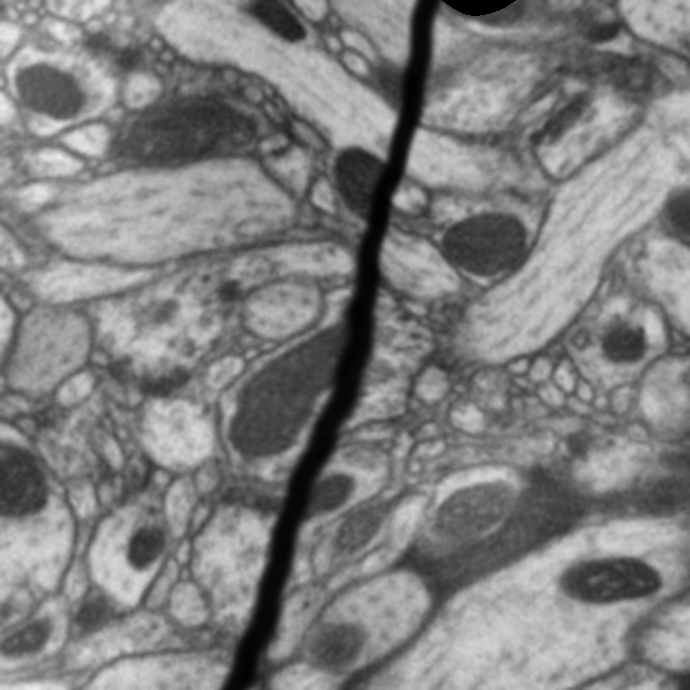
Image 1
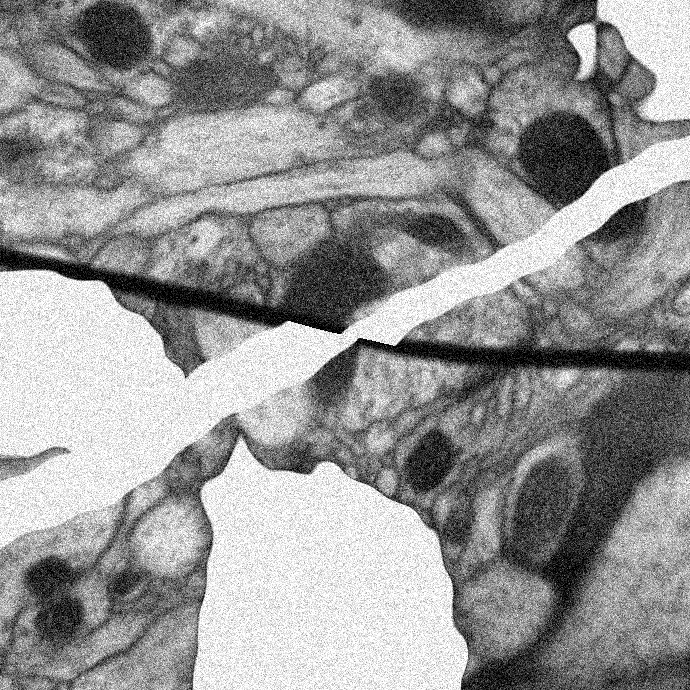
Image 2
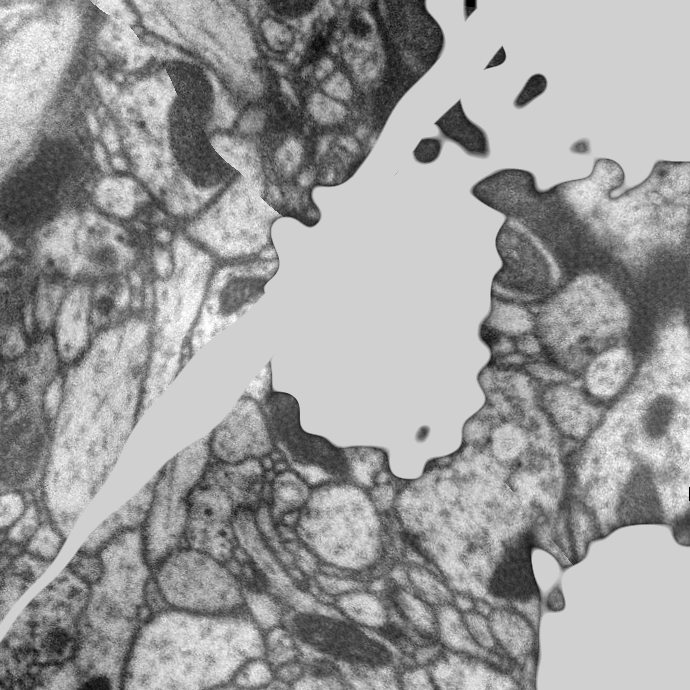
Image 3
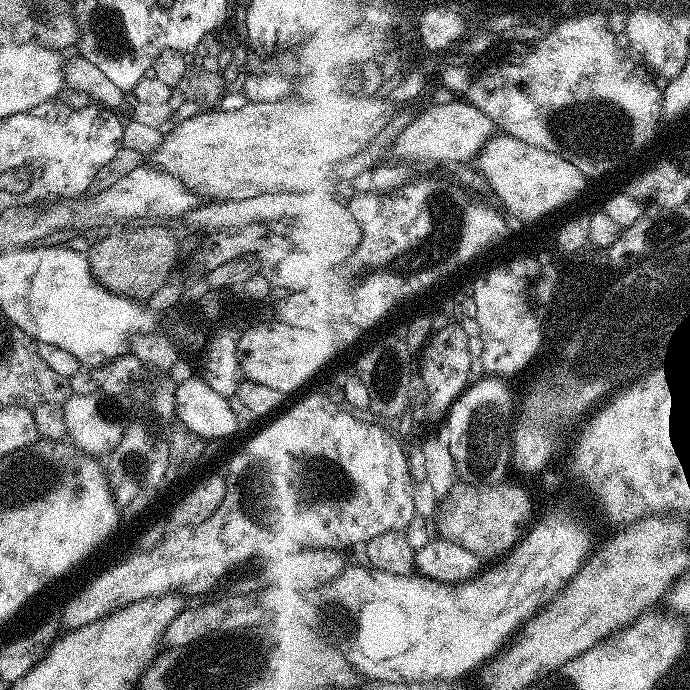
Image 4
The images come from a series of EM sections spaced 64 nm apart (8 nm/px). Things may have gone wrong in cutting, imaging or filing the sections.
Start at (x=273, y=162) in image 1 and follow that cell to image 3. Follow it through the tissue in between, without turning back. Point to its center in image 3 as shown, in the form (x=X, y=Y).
(x=72, y=329)

